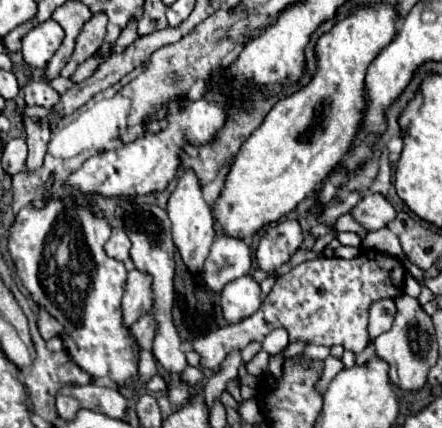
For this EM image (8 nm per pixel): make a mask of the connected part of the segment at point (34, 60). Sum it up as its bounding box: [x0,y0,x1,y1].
[23,20,65,68]

